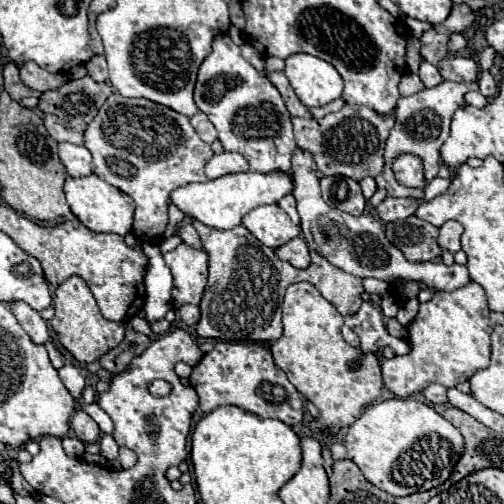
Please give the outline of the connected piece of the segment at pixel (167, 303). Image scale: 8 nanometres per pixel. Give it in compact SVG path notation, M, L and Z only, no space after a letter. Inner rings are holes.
M143 242L143 250L149 258L149 266L145 272L147 298L143 310L147 312L147 322L153 322L163 318L171 308L173 282L171 282L171 270L167 268L163 256L159 254L159 246Z

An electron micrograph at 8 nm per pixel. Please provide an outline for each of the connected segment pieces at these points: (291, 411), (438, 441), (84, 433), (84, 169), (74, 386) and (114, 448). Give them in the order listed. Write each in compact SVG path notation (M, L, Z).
M217 342L215 348L193 368L189 382L199 394L199 406L203 412L211 412L223 404L233 404L261 418L283 420L289 426L301 422L305 414L297 388L287 380L285 372L275 366L271 352L261 344Z
M391 398L383 402L369 404L355 424L349 426L345 436L347 456L359 466L363 476L391 496L407 496L415 492L431 490L445 480L449 480L459 456L463 456L463 436L461 432L429 404L419 402L415 398Z
M77 410L77 412L73 414L73 418L71 418L71 428L73 428L75 436L77 436L79 440L83 440L85 444L97 442L97 438L101 436L101 430L99 430L97 422L95 422L89 414L85 414L83 410Z
M69 142L59 144L59 158L65 164L69 176L89 176L91 174L91 152L85 146L75 146Z
M65 364L65 366L59 368L59 376L61 376L63 384L67 386L67 390L71 392L71 396L79 398L83 388L85 388L85 380L83 380L81 372L73 364Z
M103 434L101 440L99 440L99 444L101 444L101 456L103 456L105 460L115 460L115 458L117 458L119 446L117 446L117 442L113 440L111 434Z

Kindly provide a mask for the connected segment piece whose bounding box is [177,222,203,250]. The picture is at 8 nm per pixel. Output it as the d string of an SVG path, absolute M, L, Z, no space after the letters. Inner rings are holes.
M189 222L181 224L181 226L179 226L179 230L177 230L177 234L181 236L181 240L183 240L185 244L189 244L189 246L193 246L193 248L197 248L197 250L201 250L201 248L203 248L203 246L201 246L201 240L199 240L199 234L197 234L197 230L195 230Z

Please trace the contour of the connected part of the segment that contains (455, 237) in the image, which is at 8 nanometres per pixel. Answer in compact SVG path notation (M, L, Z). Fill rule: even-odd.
M447 220L441 228L439 228L439 246L449 250L449 252L457 252L461 250L461 234L463 234L463 226L457 220Z

